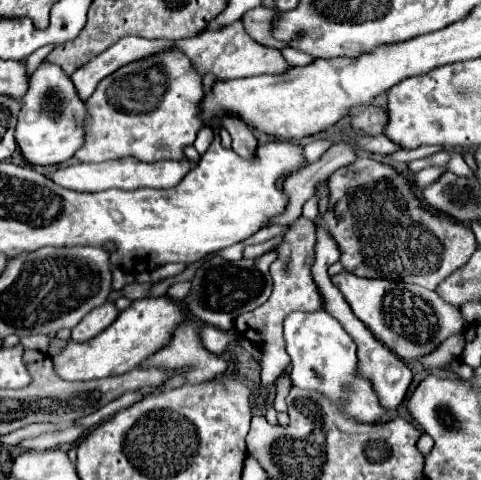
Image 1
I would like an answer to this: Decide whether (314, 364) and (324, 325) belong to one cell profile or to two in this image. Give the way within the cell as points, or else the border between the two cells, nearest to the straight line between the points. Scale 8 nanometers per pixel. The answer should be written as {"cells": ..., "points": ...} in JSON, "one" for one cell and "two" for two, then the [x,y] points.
{"cells":"one","points":[[317,359],[334,338]]}

